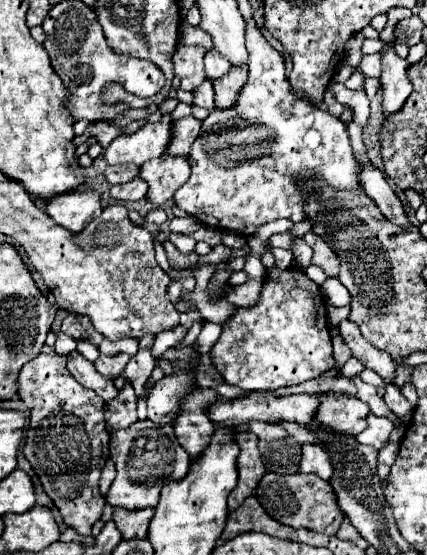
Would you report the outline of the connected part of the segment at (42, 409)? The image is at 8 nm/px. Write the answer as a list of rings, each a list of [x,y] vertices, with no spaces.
[[[46,344],[36,358],[22,366],[18,386],[18,396],[30,408],[24,456],[38,474],[46,494],[58,506],[64,522],[78,534],[88,536],[92,524],[100,520],[106,504],[98,492],[100,472],[110,458],[110,434],[104,422],[104,400],[78,384],[66,368],[66,356],[58,356],[54,348]]]

